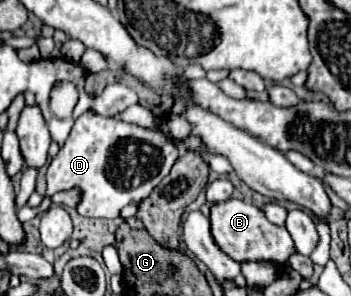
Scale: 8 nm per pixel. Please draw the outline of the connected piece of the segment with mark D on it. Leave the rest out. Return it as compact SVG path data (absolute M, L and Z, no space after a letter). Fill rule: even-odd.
M87 110L75 120L69 138L47 168L47 196L77 188L81 192L81 200L77 202L77 212L81 216L117 218L127 204L145 200L169 174L177 158L177 146L165 140L163 134L129 126L119 116L105 118ZM115 146L117 154L113 154Z

